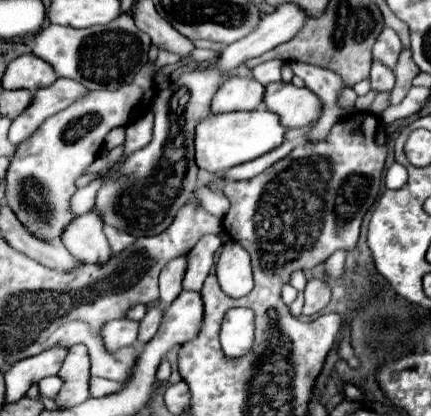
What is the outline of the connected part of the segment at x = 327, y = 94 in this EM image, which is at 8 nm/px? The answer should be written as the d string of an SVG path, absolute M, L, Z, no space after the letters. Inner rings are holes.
M291 61L289 65L291 65L294 75L305 81L305 87L311 89L323 101L323 115L319 117L319 123L315 125L315 129L307 135L309 139L315 139L315 141L323 139L329 133L329 129L335 125L335 121L341 121L343 117L349 117L351 113L357 111L355 107L341 109L337 105L337 95L345 87L337 73L298 61Z

